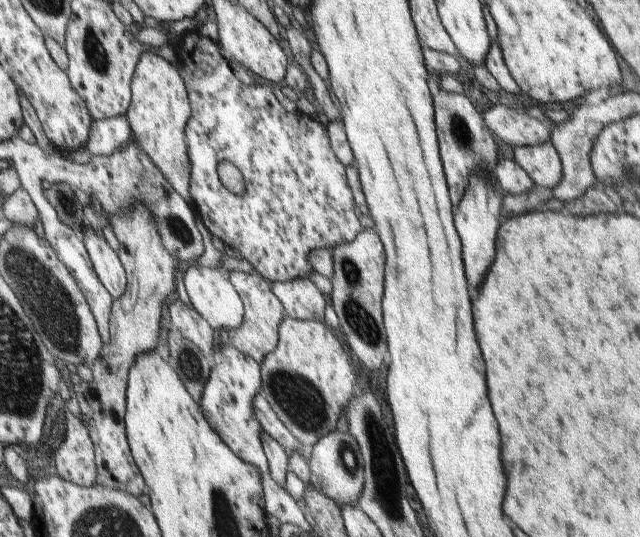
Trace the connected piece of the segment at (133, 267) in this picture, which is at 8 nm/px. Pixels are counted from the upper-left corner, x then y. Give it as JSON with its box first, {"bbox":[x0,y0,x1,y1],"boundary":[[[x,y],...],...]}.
{"bbox":[73,203,177,496],"boundary":[[[134,203],[127,213],[109,215],[107,220],[113,228],[120,248],[117,251],[128,274],[127,292],[115,299],[111,322],[111,342],[104,345],[101,358],[93,363],[94,379],[73,386],[76,398],[83,410],[96,449],[98,466],[97,485],[130,492],[135,496],[147,494],[149,488],[141,474],[140,466],[128,441],[128,380],[132,366],[141,353],[154,351],[159,344],[159,330],[163,317],[163,304],[177,290],[177,256],[168,251],[156,218],[143,203]]]}

